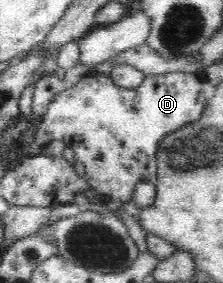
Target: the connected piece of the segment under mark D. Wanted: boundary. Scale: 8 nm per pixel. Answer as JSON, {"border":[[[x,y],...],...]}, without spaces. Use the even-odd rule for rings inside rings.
{"border":[[[167,72],[148,75],[135,89],[118,86],[110,78],[88,77],[86,74],[74,86],[59,92],[50,102],[43,120],[36,126],[34,142],[24,156],[36,155],[49,142],[62,140],[75,152],[76,161],[83,163],[85,179],[108,198],[128,202],[139,182],[156,182],[156,149],[161,140],[188,122],[196,121],[204,111],[206,99],[201,91],[203,76],[199,73]]]}

